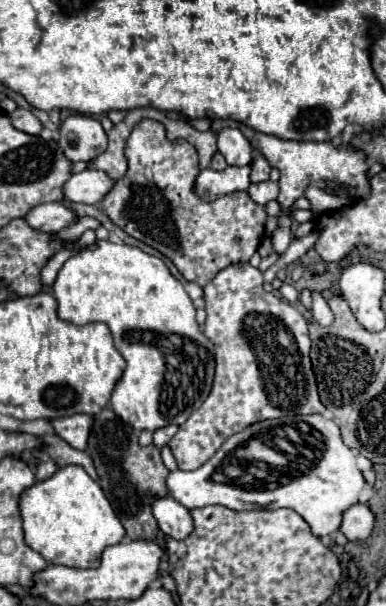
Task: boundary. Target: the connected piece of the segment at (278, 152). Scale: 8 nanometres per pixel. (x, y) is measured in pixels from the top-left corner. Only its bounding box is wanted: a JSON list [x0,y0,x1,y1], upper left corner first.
[210,119,370,209]

